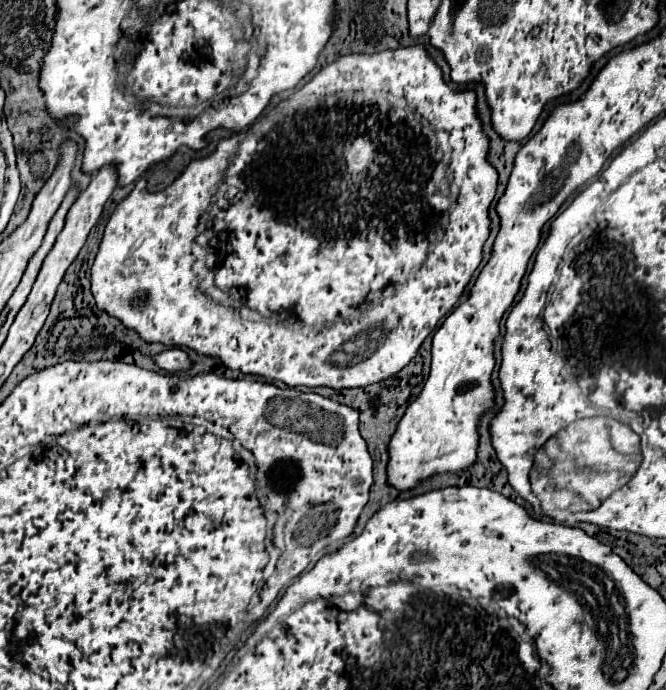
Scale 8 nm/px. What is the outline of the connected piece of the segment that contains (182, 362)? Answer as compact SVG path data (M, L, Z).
M168 348L168 350L164 350L164 352L160 352L160 354L156 354L154 358L154 364L158 366L158 368L162 368L162 370L166 370L166 372L178 372L178 370L188 370L190 368L190 360L188 360L188 356L186 356L186 352L182 352L182 350L178 350L178 348Z

